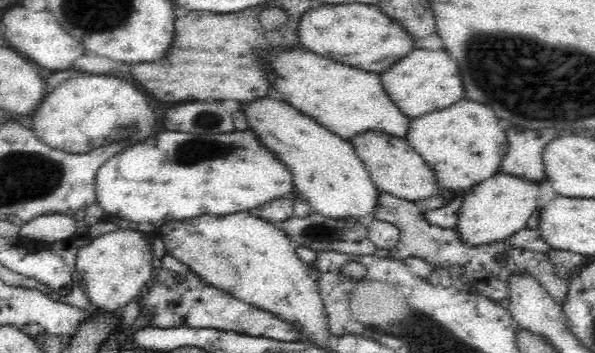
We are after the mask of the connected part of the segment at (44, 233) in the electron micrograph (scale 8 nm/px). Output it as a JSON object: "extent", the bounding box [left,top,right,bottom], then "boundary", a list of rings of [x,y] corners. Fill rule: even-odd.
{"extent":[18,214,79,242],"boundary":[[[44,214],[20,226],[18,237],[25,242],[54,242],[74,238],[76,228],[79,226],[74,215]]]}

